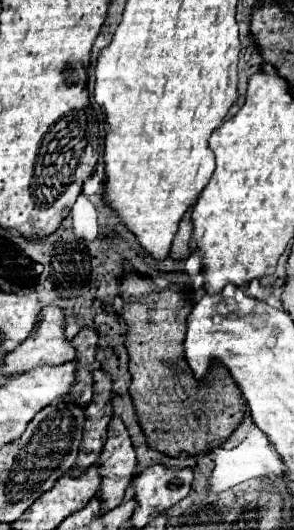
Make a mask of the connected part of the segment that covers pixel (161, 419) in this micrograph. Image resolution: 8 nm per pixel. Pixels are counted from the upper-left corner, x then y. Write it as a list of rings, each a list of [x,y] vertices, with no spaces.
[[[132,269],[124,275],[120,293],[124,299],[122,317],[128,323],[126,349],[130,355],[132,375],[130,395],[148,445],[168,457],[180,457],[182,453],[202,455],[216,449],[242,423],[246,401],[224,367],[214,365],[208,375],[212,381],[202,383],[194,379],[190,367],[186,365],[182,337],[192,305],[178,301],[188,301],[190,293],[174,287],[160,291],[148,277],[140,277]]]

